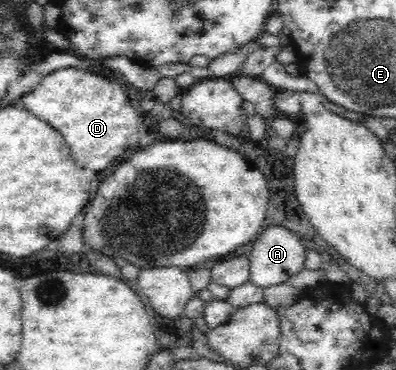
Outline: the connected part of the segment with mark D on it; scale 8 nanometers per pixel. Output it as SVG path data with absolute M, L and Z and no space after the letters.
M75 67L53 71L46 75L33 91L22 97L23 107L61 133L73 153L73 159L83 169L91 171L105 171L119 155L125 153L125 149L131 149L140 117L133 107L127 105L127 101L126 87L116 80Z

